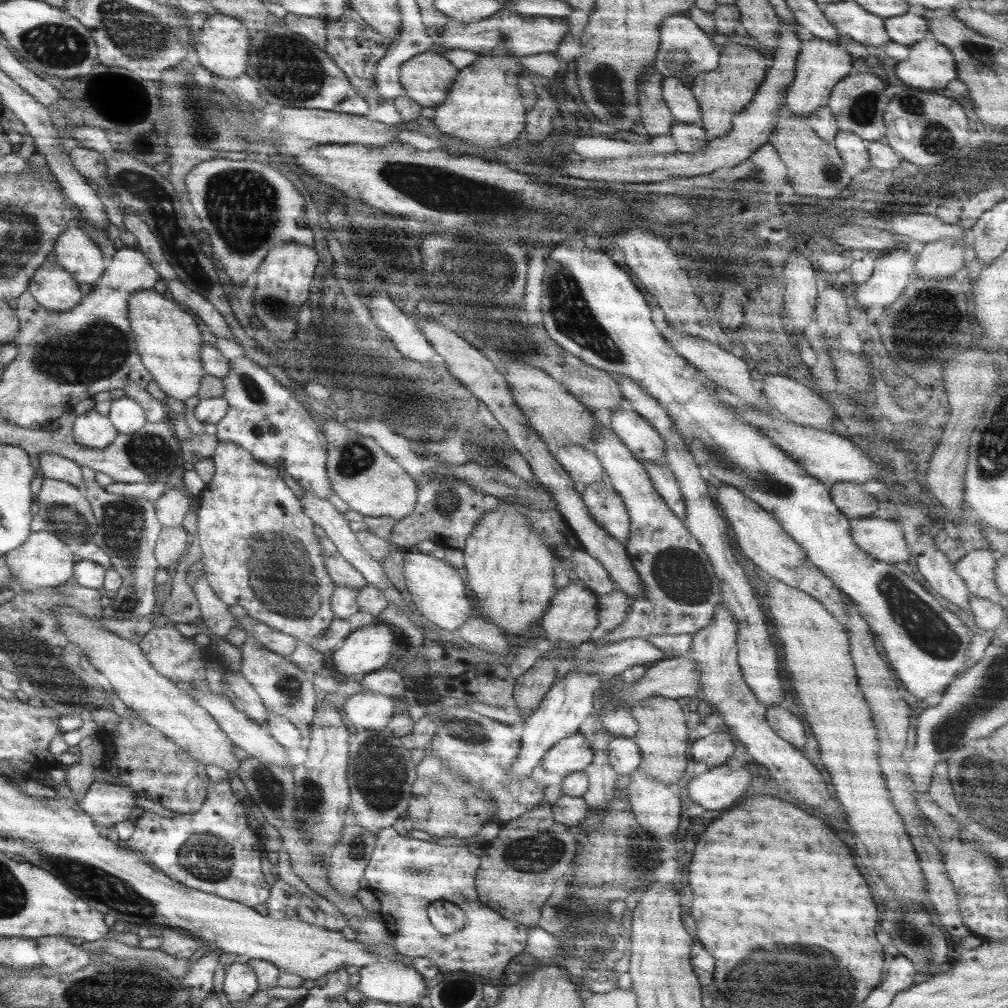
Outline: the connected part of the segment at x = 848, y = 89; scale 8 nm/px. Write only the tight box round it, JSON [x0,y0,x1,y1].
[827,72,889,142]

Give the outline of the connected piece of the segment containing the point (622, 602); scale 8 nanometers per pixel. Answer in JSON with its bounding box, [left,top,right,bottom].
[594,587,632,634]

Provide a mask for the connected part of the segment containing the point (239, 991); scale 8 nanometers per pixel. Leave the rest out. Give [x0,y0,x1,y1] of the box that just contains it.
[223,959,259,1002]

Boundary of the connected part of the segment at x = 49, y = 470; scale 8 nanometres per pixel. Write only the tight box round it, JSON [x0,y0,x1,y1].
[36,452,84,486]

